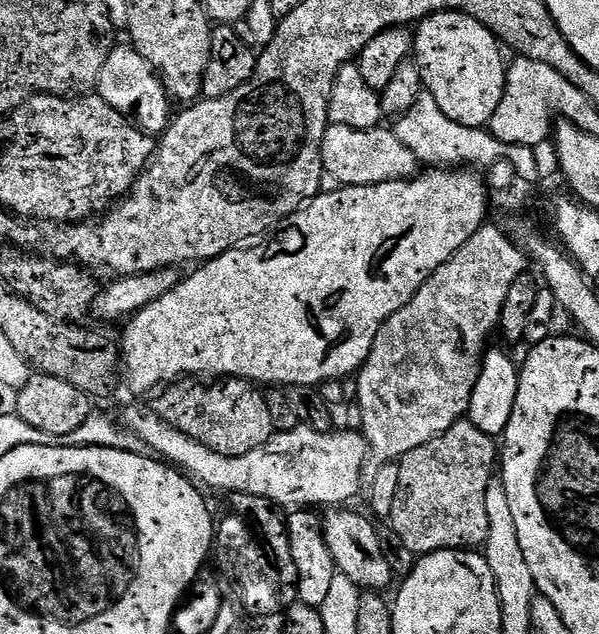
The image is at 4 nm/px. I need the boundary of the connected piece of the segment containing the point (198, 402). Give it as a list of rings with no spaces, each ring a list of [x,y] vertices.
[[[185,379],[180,383],[173,383],[164,390],[165,394],[158,399],[157,405],[155,405],[155,412],[162,417],[167,423],[174,425],[183,435],[187,435],[191,439],[198,441],[199,443],[207,446],[211,451],[216,453],[222,453],[223,455],[231,455],[232,457],[238,457],[239,455],[247,455],[247,451],[255,451],[255,447],[263,447],[263,443],[267,443],[274,435],[273,424],[271,423],[271,414],[267,411],[267,403],[265,402],[264,392],[252,381],[242,381],[240,379],[221,379],[216,383],[205,383],[209,385],[196,385],[196,380]]]

